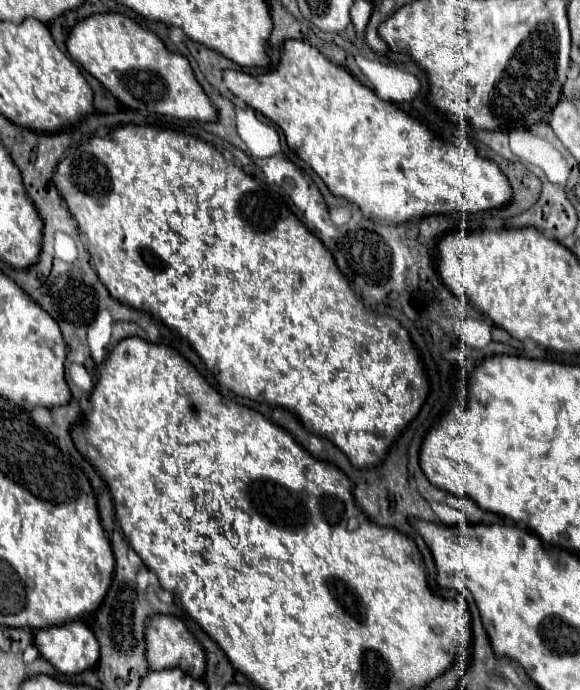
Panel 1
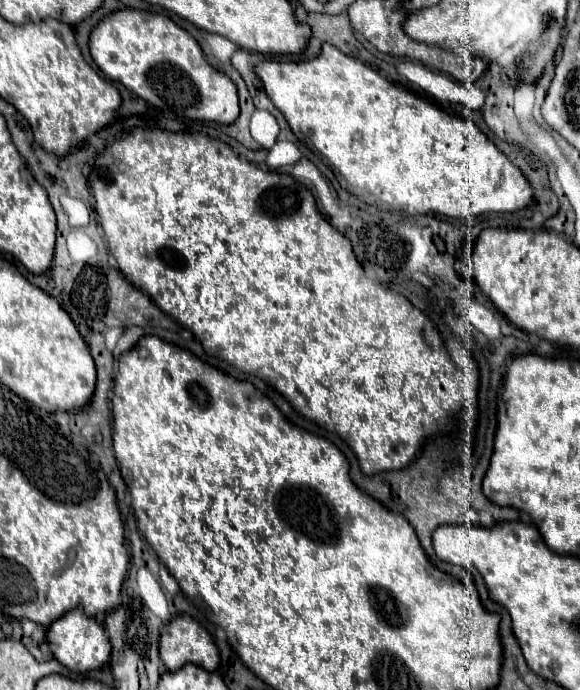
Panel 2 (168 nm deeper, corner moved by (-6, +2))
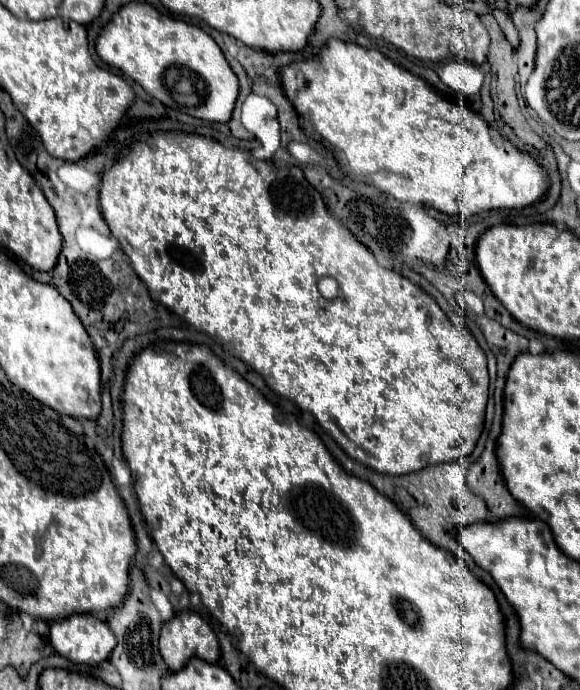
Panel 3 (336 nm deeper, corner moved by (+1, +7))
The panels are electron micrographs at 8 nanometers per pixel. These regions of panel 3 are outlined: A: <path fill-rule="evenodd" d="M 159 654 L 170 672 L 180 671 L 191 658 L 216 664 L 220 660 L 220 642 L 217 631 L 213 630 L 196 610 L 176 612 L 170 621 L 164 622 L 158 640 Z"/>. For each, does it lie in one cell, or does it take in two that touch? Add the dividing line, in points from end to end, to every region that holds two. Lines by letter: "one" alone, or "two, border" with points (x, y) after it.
A: one

